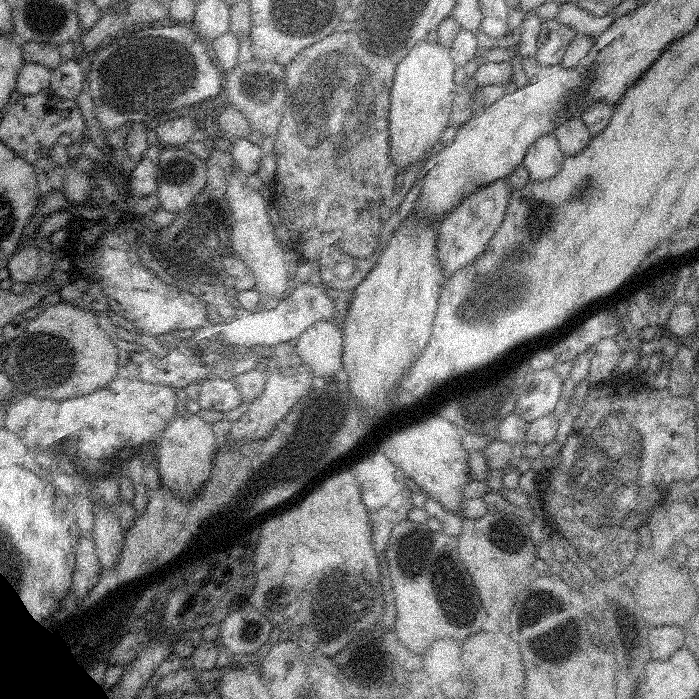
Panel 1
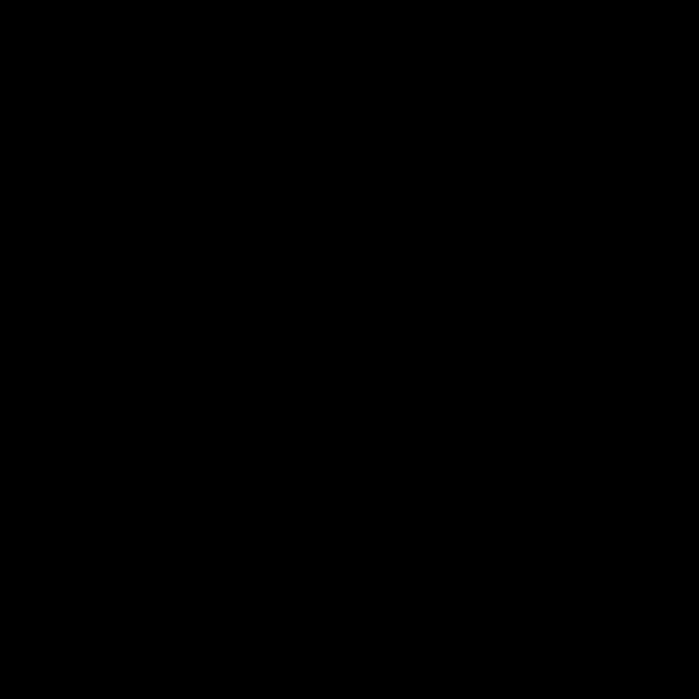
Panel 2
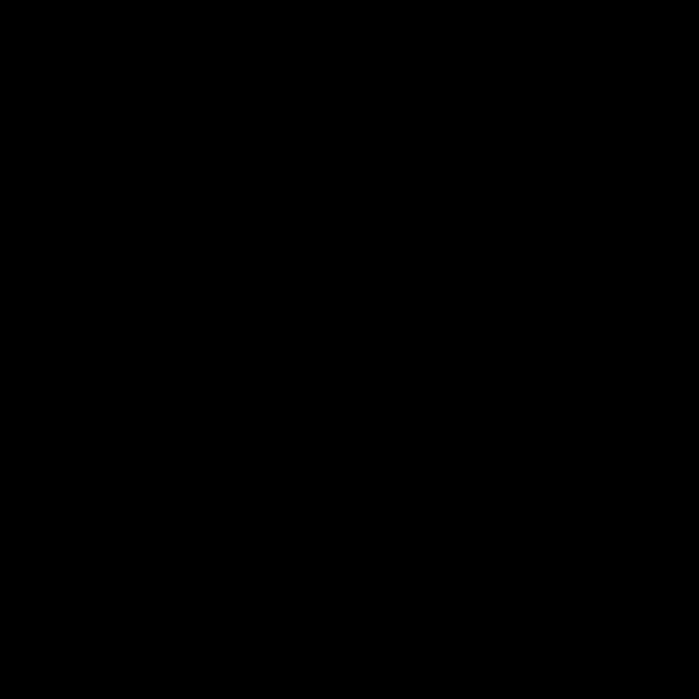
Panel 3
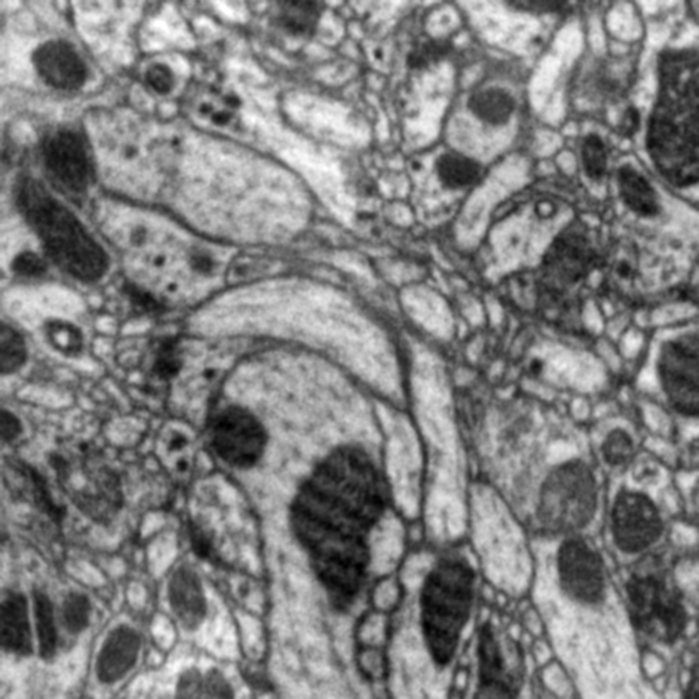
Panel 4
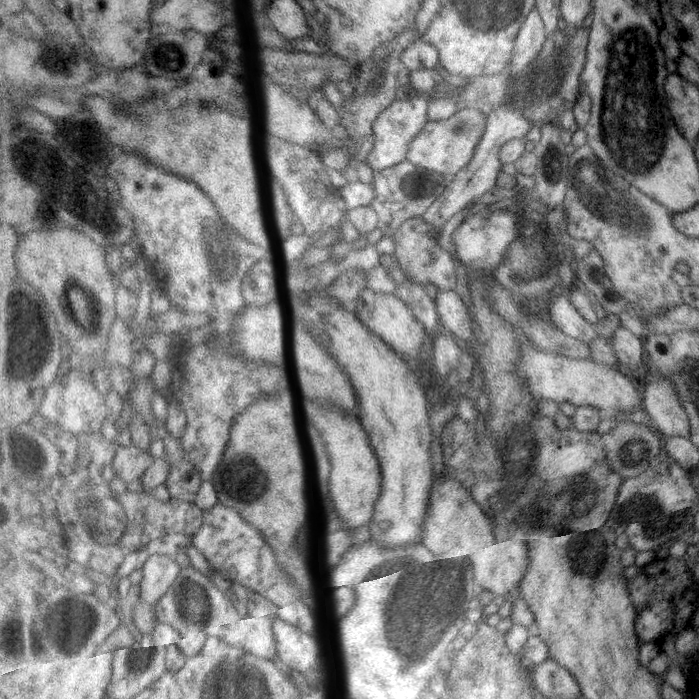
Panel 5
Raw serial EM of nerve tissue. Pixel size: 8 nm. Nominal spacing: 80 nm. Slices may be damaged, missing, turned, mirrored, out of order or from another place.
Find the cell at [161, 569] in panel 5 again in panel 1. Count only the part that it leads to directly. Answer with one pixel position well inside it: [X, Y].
[606, 352]

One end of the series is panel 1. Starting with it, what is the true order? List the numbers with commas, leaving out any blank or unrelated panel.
1, 4, 5

